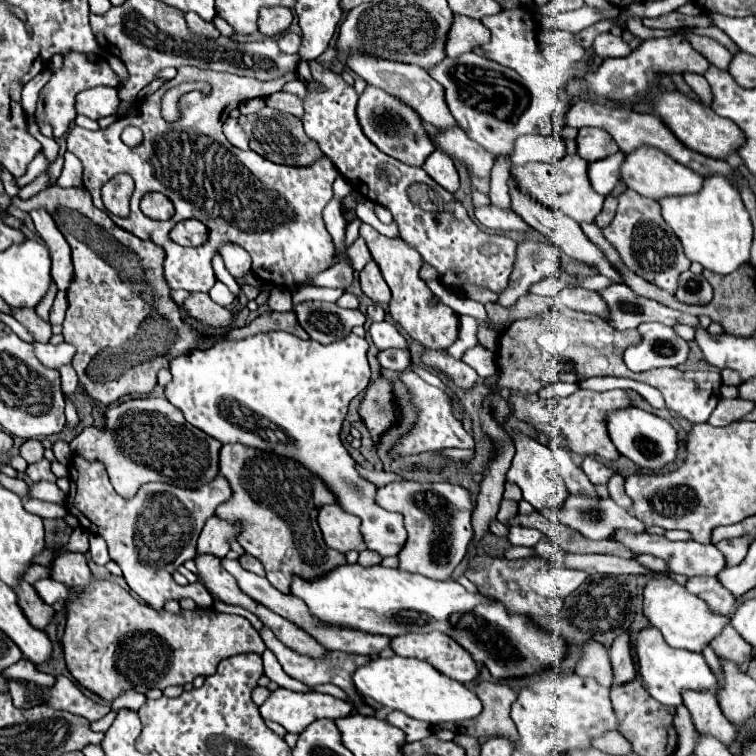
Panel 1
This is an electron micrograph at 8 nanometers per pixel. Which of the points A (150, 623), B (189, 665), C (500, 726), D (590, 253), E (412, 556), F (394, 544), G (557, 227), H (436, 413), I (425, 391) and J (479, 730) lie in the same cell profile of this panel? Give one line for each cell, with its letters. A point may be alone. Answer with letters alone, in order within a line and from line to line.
A B
C J
D G
E
F
H I

